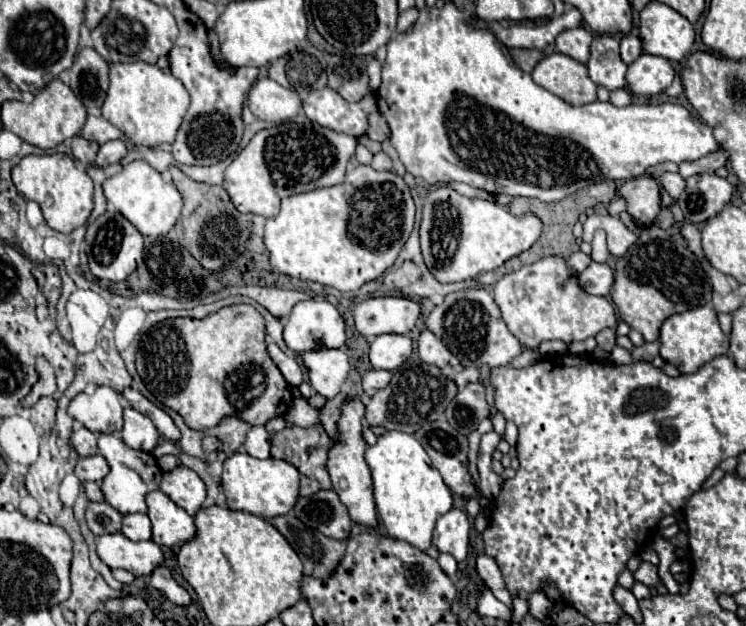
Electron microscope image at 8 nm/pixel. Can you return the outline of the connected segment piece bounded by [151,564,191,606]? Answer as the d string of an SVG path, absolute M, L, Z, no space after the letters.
M159 564L155 570L153 570L153 576L151 576L151 584L161 590L171 602L179 604L179 606L187 606L191 602L191 596L187 594L185 588L181 588L173 576L171 576L171 570L165 566L165 564Z

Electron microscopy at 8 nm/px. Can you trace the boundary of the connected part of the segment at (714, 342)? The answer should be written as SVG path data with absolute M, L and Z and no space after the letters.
M693 308L681 314L673 314L671 318L667 318L661 326L661 358L669 364L673 364L681 374L693 374L697 372L703 364L711 362L717 356L723 356L729 350L729 338L727 334L723 334L723 330L719 328L717 322L717 314L713 308Z

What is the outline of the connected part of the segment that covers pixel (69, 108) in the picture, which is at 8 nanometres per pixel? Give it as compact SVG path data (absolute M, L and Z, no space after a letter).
M53 78L41 92L35 94L33 102L17 102L9 100L3 104L1 122L3 128L17 134L21 140L37 146L37 148L53 148L73 136L77 136L87 120L87 108L83 102L73 94L73 90L61 82L59 78Z

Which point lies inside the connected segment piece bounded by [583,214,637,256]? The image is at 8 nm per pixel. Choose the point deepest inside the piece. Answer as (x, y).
(619, 238)

